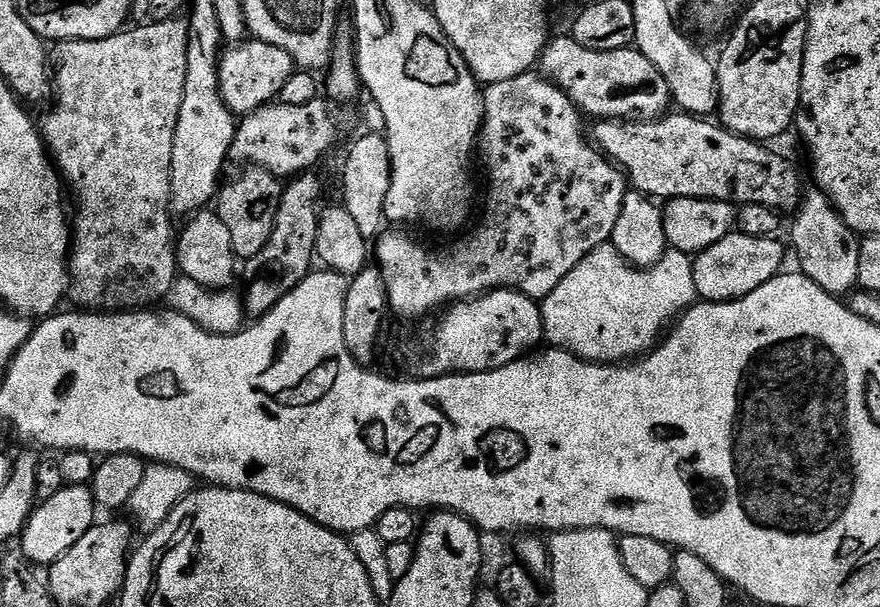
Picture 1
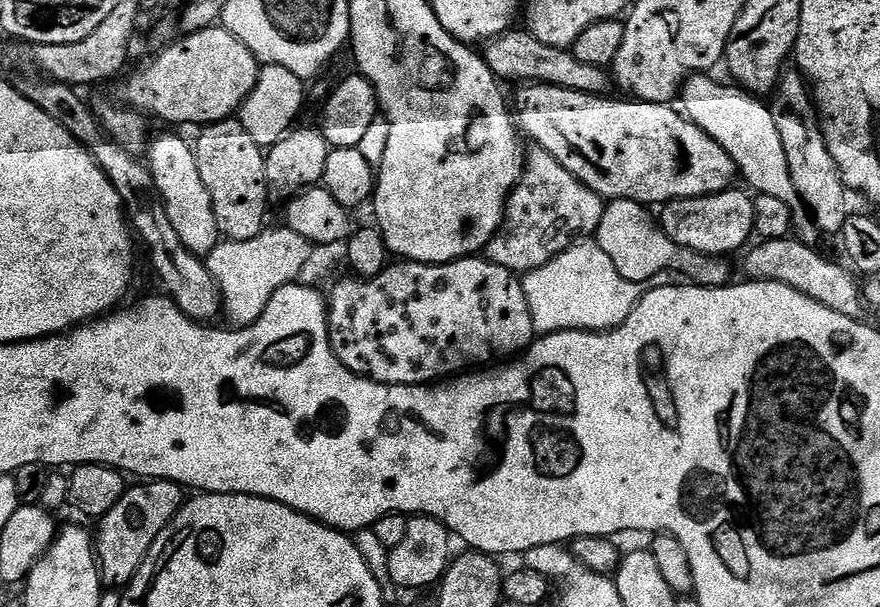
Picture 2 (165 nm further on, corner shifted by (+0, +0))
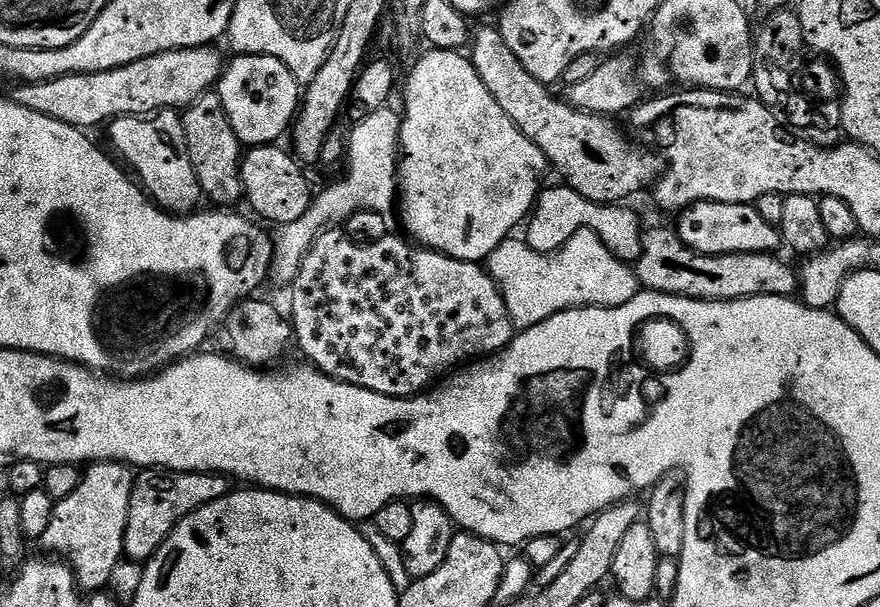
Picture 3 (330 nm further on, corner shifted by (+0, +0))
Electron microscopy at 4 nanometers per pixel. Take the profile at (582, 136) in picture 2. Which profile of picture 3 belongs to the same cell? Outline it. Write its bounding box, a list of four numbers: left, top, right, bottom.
[470,27,662,206]

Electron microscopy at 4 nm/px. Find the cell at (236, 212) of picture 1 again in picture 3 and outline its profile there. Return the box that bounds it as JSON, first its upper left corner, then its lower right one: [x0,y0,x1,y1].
[183,90,245,206]

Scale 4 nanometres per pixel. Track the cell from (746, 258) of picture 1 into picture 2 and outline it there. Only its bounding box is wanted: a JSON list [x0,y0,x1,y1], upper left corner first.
[594,200,733,288]

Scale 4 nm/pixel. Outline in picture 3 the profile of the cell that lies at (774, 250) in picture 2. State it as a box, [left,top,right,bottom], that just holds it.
[634,228,802,300]

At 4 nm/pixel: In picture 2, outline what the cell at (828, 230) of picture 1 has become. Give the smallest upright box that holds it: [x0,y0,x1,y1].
[774,80,850,234]

